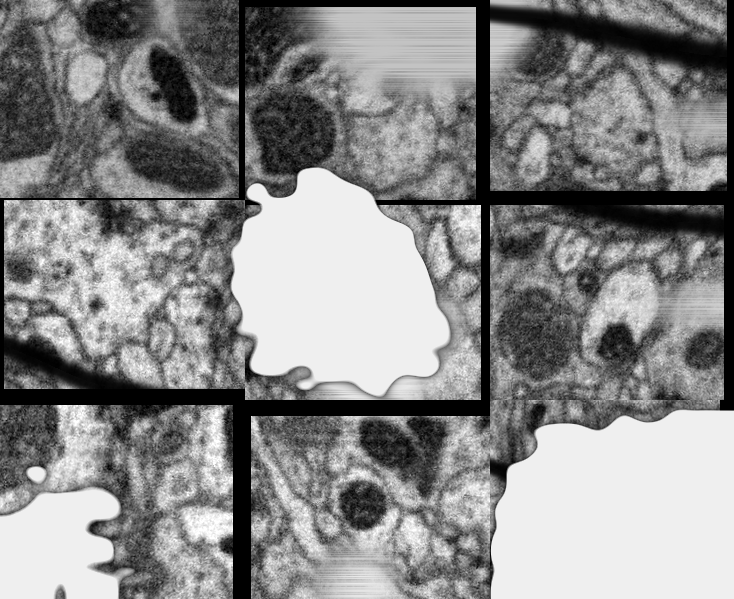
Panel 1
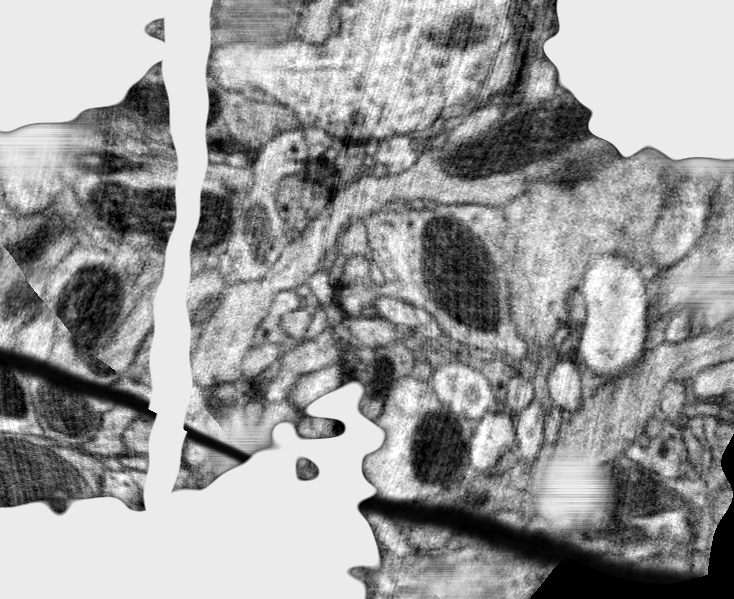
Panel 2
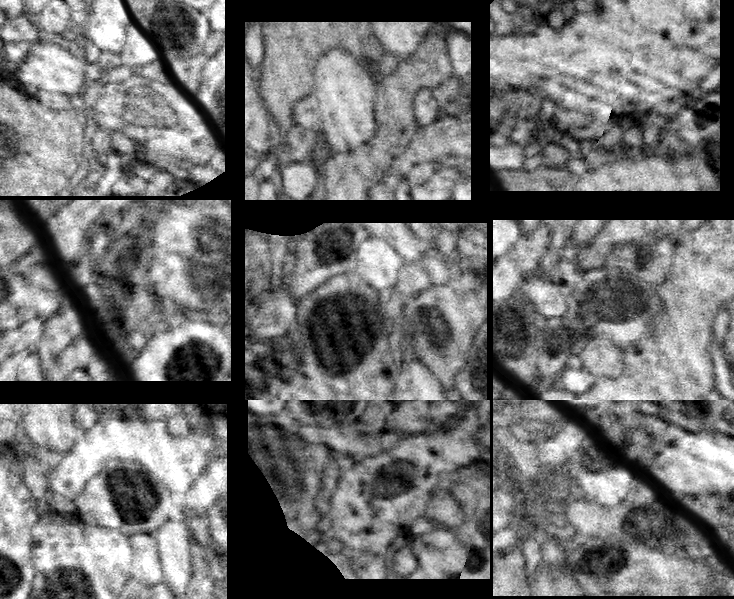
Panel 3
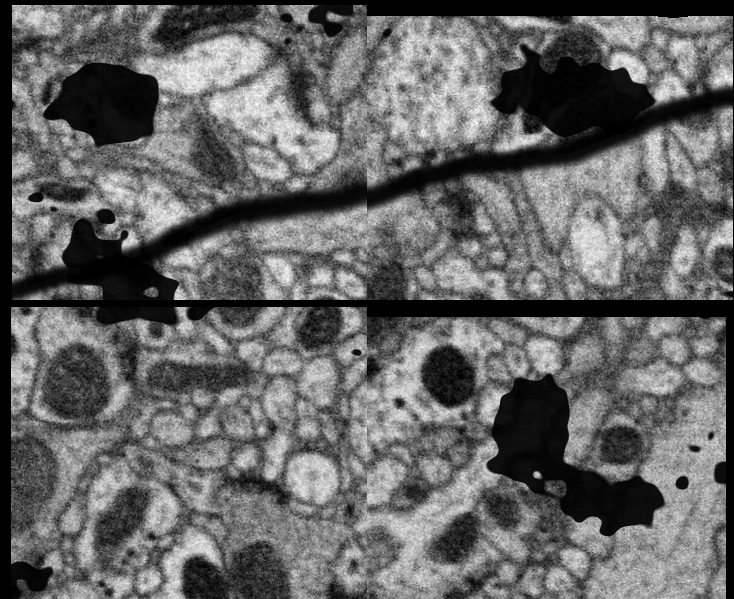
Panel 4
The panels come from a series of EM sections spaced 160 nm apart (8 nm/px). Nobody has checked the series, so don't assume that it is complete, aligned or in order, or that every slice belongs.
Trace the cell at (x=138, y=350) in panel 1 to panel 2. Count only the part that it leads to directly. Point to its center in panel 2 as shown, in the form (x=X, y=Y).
(x=313, y=354)

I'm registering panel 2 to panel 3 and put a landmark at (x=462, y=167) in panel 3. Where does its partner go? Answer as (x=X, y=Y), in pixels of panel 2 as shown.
(x=713, y=366)

